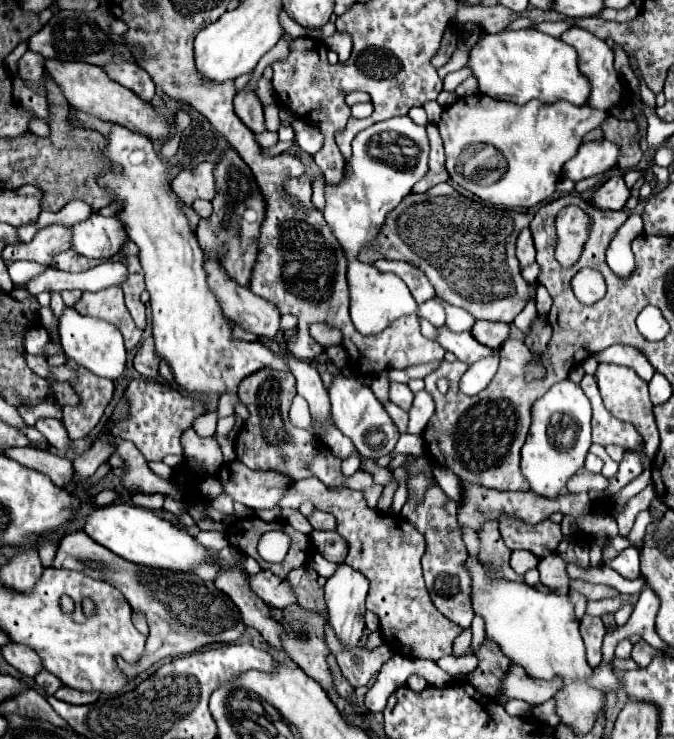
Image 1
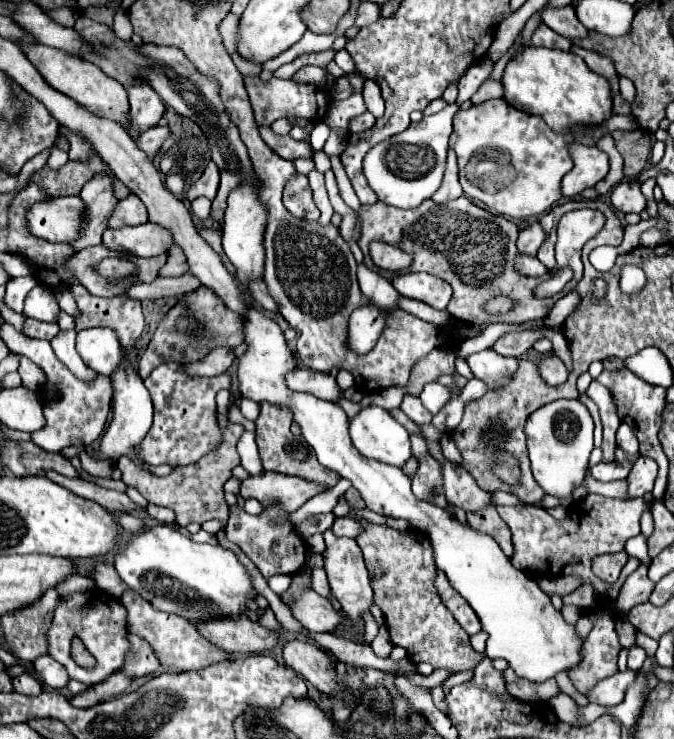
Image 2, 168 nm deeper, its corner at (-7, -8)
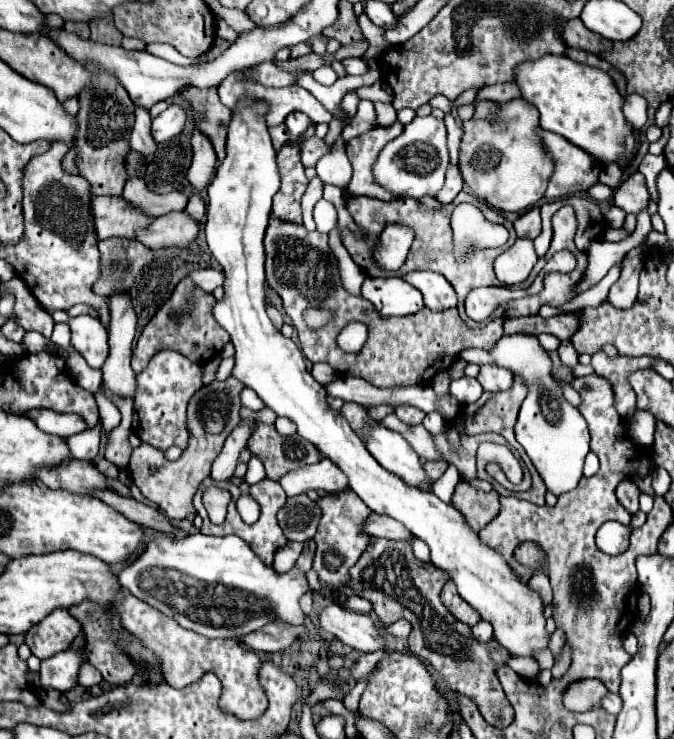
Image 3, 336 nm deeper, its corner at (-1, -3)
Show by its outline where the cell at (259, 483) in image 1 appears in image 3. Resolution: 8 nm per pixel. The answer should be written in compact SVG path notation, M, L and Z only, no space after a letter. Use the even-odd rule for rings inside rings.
M323 457L315 465L301 467L297 471L287 473L279 483L285 489L287 497L295 497L295 495L307 493L311 489L325 491L325 493L349 489L347 475L337 465L333 465L331 459L327 459L327 457Z

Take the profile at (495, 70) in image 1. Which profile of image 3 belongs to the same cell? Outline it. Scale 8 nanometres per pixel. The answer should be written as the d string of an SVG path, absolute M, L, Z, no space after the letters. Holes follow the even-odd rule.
M545 55L537 61L521 63L515 71L515 83L523 97L539 109L539 123L573 145L587 151L599 163L619 163L621 157L635 155L635 129L623 115L625 97L617 91L615 81L601 69L575 63L569 57Z

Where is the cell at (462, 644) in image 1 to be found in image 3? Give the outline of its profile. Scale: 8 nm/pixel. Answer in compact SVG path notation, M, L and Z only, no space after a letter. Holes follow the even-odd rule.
M479 621L471 629L473 629L473 635L475 635L477 641L491 641L493 639L493 627L489 623L485 623L485 621Z

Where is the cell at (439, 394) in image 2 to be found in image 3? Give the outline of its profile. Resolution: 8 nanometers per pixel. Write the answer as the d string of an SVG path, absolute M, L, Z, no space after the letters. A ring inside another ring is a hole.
M461 377L451 381L451 395L463 405L475 403L481 397L481 393L483 393L483 387L473 377Z

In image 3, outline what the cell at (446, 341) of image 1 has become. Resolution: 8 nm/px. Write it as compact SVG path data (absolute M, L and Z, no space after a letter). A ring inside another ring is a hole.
M481 365L477 381L485 391L507 391L513 385L513 373L497 365Z

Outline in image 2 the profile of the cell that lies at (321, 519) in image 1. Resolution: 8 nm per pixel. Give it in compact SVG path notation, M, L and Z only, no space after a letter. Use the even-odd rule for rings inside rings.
M347 517L336 518L331 526L331 532L335 536L347 536L347 538L355 538L361 532L361 525L355 520Z

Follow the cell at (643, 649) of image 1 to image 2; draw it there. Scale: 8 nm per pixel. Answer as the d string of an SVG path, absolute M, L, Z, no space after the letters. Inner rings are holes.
M637 632L637 636L635 636L635 644L641 646L641 648L647 652L647 658L653 658L653 654L655 654L655 650L657 650L657 642L655 642L653 638L643 636L643 632Z

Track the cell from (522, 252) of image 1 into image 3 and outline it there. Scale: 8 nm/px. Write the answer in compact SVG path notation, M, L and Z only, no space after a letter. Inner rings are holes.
M539 207L529 209L527 213L523 213L519 219L515 219L515 231L517 237L525 237L525 239L535 239L541 231L541 215L539 215Z

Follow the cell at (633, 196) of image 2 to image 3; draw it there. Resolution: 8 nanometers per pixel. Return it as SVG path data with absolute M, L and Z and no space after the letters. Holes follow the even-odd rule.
M639 171L631 173L613 193L613 203L627 213L633 215L641 213L649 205L649 191L645 185L645 177Z

